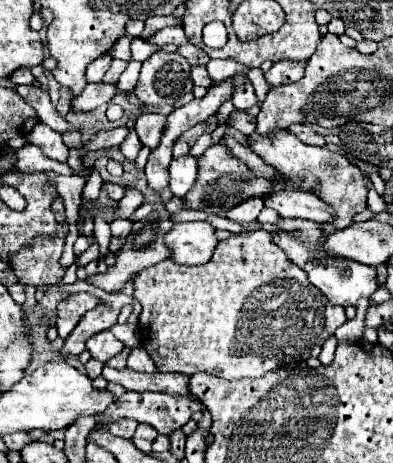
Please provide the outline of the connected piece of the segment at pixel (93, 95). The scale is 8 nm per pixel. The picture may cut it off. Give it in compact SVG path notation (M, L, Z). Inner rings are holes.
M90 83L86 85L84 93L80 95L80 99L76 99L72 103L74 111L90 111L96 105L104 105L108 103L116 93L116 85L106 85L106 83Z

